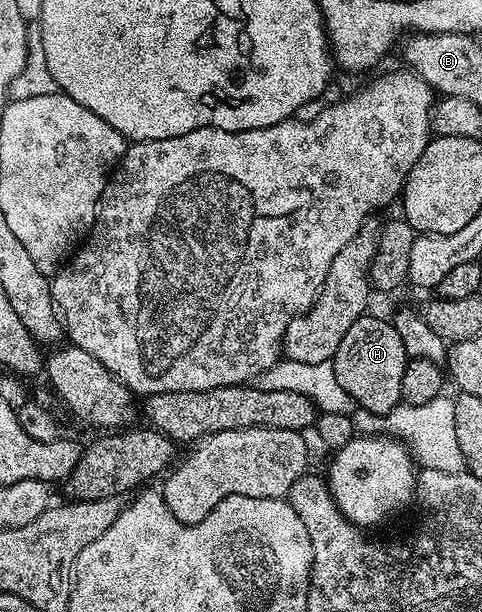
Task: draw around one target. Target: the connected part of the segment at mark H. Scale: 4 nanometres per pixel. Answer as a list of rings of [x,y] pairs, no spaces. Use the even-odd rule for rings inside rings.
[[[365,315],[350,327],[350,331],[346,331],[331,362],[338,383],[353,397],[357,406],[365,413],[383,415],[401,404],[402,379],[409,360],[395,324],[391,320]]]

